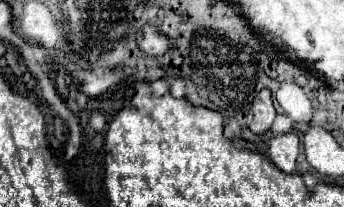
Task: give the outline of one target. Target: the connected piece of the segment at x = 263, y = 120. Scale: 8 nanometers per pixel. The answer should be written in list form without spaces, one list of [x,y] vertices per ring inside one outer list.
[[[270,90],[258,92],[258,96],[252,102],[252,114],[254,114],[254,120],[250,124],[250,130],[254,134],[268,132],[274,118],[276,118],[276,110],[274,110],[274,104],[272,104],[272,92]]]

